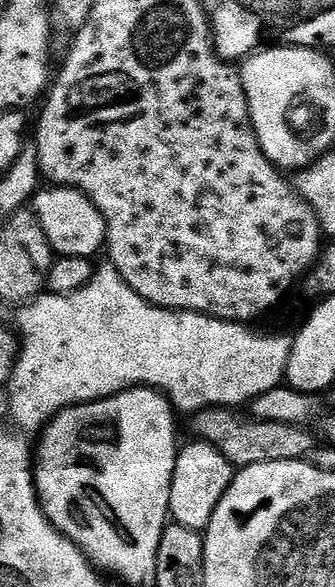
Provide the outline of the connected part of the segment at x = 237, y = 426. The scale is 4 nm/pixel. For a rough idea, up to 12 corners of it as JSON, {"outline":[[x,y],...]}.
{"outline":[[233,408],[193,413],[199,441],[235,469],[309,457],[296,424]]}

